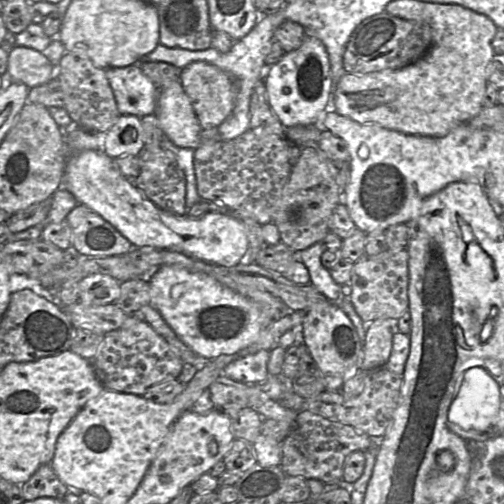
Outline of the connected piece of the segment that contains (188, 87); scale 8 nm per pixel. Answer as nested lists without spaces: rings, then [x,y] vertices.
[[[195,61],[181,69],[179,80],[202,129],[218,127],[232,112],[237,96],[237,85],[234,79],[219,67],[205,61]]]

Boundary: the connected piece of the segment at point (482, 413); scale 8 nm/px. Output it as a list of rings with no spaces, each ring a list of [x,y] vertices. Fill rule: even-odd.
[[[470,367],[457,378],[456,394],[448,409],[447,421],[464,430],[485,430],[496,418],[500,404],[501,393],[497,381],[483,367]]]

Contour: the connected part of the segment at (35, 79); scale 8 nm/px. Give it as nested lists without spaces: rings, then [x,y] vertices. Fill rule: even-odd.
[[[14,47],[8,57],[7,71],[13,82],[21,82],[33,88],[50,81],[55,68],[43,52],[28,48]]]

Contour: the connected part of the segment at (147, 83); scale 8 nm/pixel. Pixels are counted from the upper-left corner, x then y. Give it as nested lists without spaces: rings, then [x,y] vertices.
[[[139,63],[108,68],[106,77],[121,115],[144,117],[156,112],[162,87],[153,83],[142,72]]]

